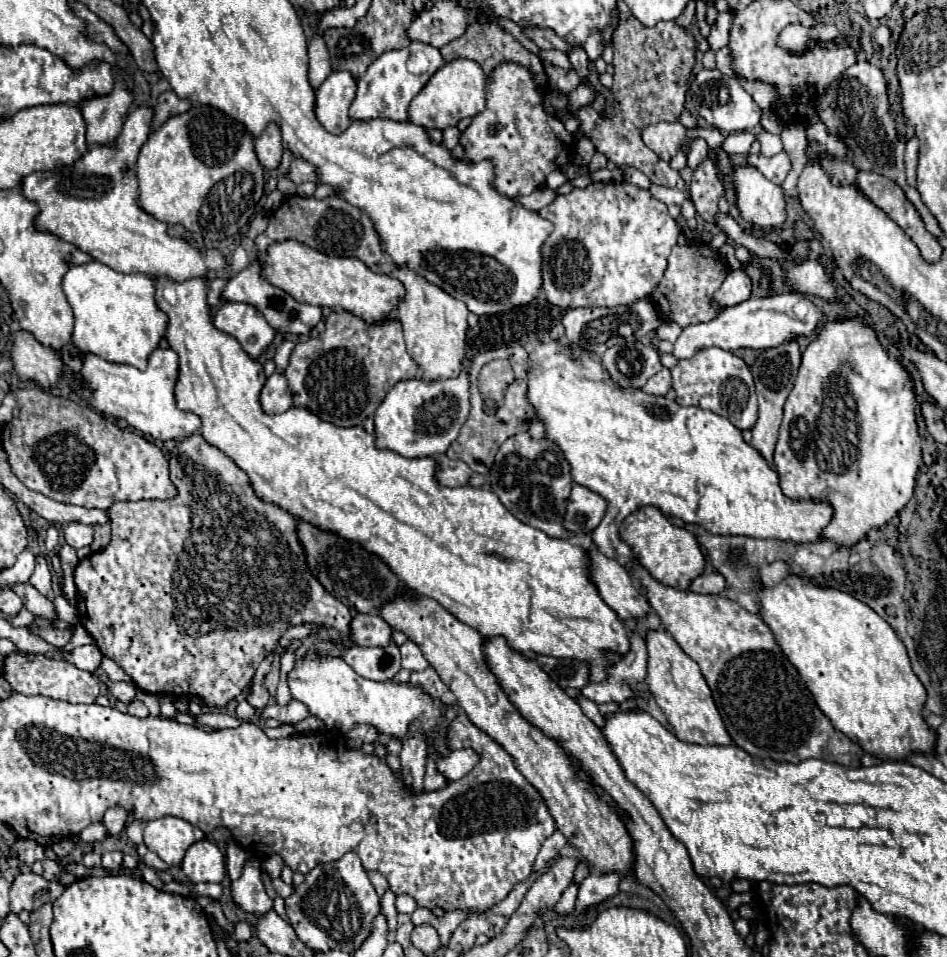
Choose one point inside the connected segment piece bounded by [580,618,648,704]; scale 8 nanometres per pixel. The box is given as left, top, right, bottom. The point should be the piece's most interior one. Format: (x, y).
(629, 673)

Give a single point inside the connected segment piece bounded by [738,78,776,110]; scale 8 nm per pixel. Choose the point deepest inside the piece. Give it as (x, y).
(765, 95)

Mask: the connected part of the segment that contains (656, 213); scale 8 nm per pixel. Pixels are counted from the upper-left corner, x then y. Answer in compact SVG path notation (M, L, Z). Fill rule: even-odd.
M594 182L586 188L574 188L570 194L558 196L544 206L538 214L554 224L552 234L542 246L542 292L546 300L558 308L630 306L632 302L650 296L660 282L668 266L666 258L680 236L680 228L676 220L670 218L666 204L654 200L648 190L640 190L626 182Z

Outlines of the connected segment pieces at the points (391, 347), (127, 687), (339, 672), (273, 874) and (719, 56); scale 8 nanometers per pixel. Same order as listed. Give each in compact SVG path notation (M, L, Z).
M338 310L332 312L324 324L326 328L318 338L294 346L284 376L294 394L294 406L306 408L336 426L358 426L374 416L376 408L398 380L414 378L418 366L406 352L402 326L396 318L368 324L360 316Z
M108 680L106 688L120 702L130 702L134 698L134 694L136 694L136 686L130 684L130 682L110 682Z
M306 656L298 660L294 670L288 676L288 686L294 700L300 700L308 706L312 716L324 720L330 730L348 732L354 724L372 724L382 734L404 738L408 726L414 718L420 720L426 734L432 734L442 720L440 702L426 696L422 690L410 684L396 684L388 682L374 682L358 676L344 660L340 658L318 658Z
M271 854L270 856L267 856L262 862L262 867L266 870L266 872L268 872L271 879L280 877L284 866L284 861L278 854Z
M720 48L718 52L716 52L716 68L718 70L722 70L724 74L730 74L730 76L736 76L734 74L734 70L732 70L732 55L730 55L730 50L728 48Z

